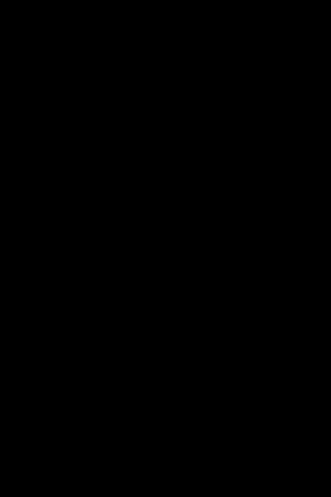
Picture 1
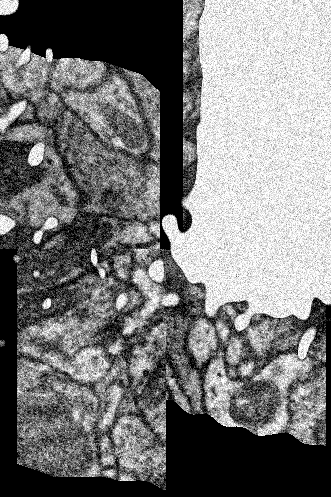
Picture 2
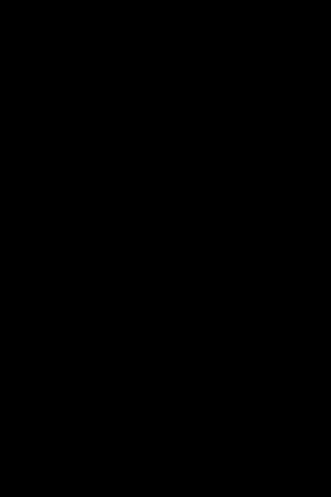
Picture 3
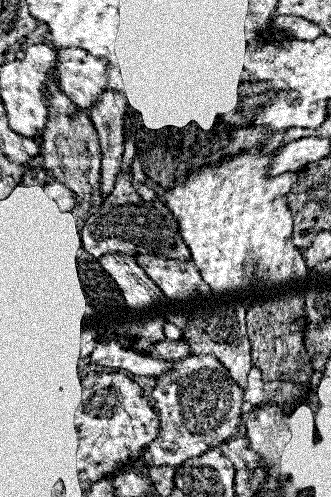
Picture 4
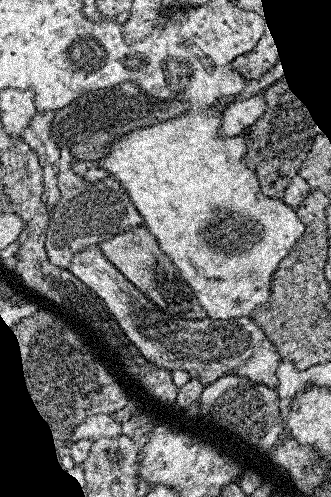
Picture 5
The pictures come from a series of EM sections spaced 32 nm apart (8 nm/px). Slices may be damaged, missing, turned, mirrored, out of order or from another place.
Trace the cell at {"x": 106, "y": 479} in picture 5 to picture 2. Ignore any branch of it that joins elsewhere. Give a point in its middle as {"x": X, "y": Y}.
{"x": 137, "y": 452}

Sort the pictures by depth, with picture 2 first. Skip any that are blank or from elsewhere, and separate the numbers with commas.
2, 5, 4

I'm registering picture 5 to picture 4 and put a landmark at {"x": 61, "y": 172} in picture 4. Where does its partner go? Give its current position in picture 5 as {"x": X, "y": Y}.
{"x": 8, "y": 201}

